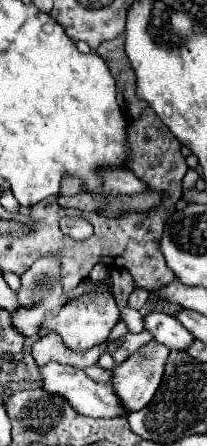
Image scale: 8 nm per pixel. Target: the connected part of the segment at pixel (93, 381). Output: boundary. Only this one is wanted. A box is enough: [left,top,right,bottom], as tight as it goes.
[40,363,128,419]

